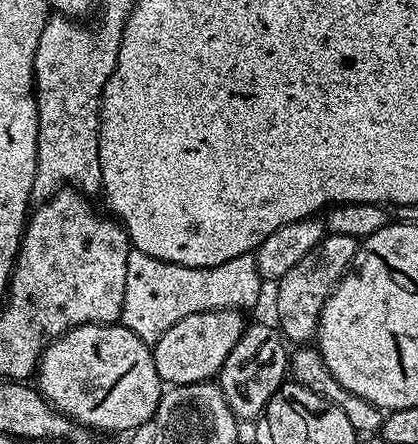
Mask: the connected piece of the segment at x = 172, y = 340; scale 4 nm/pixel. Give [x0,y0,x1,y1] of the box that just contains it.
[153,310,248,386]

